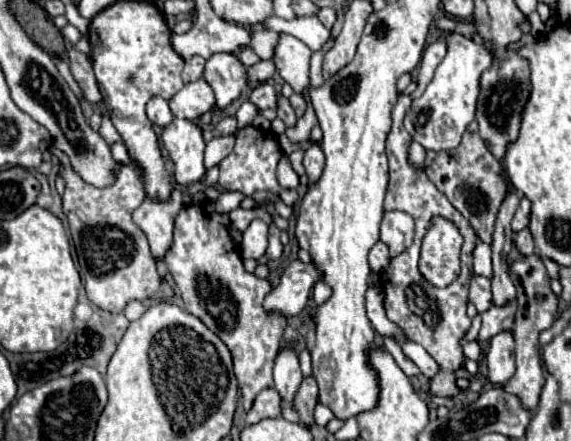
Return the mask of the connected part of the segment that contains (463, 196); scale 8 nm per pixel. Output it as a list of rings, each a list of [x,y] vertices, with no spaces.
[[[472,121],[468,129],[464,131],[464,137],[456,149],[436,153],[436,151],[426,151],[426,161],[424,161],[424,171],[428,179],[436,185],[438,191],[446,195],[446,199],[470,221],[472,229],[476,235],[484,241],[492,241],[492,231],[494,231],[494,221],[500,211],[500,205],[504,197],[510,193],[510,183],[504,177],[504,167],[500,159],[496,159],[484,141],[480,141],[478,135],[478,125]]]

